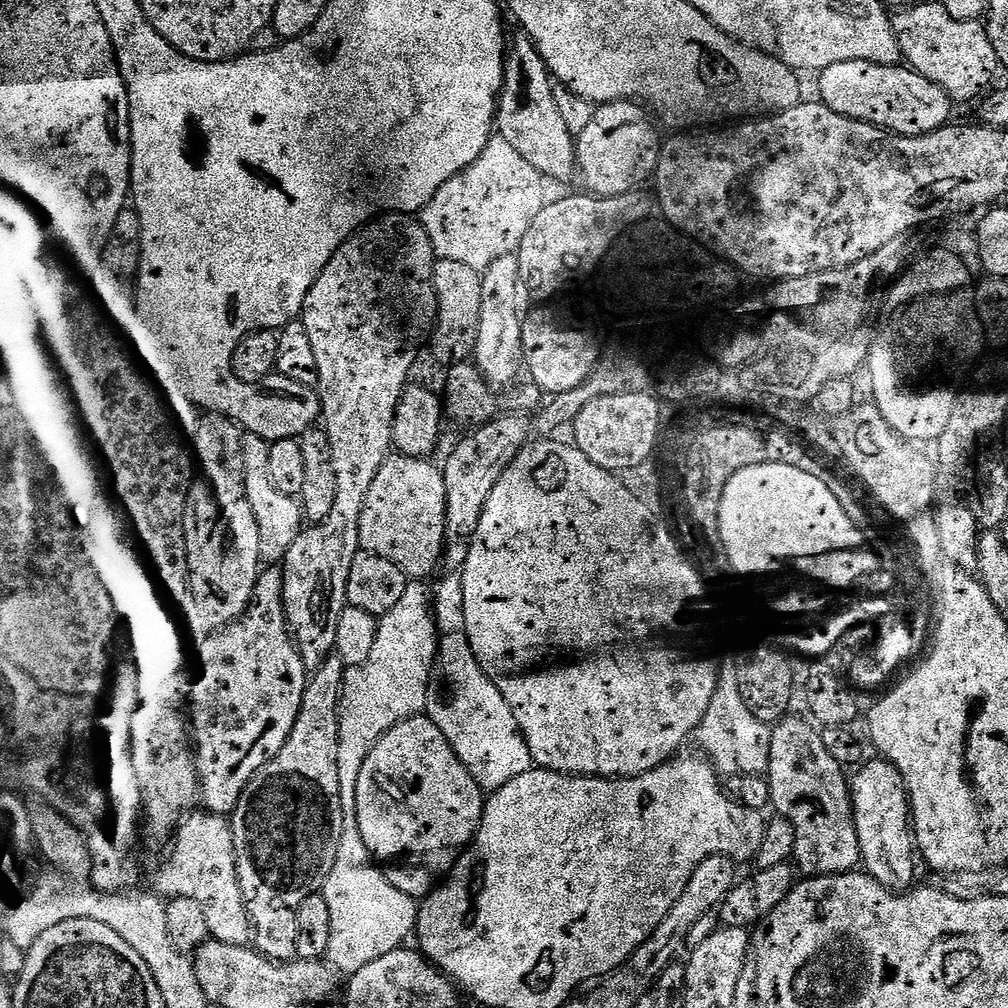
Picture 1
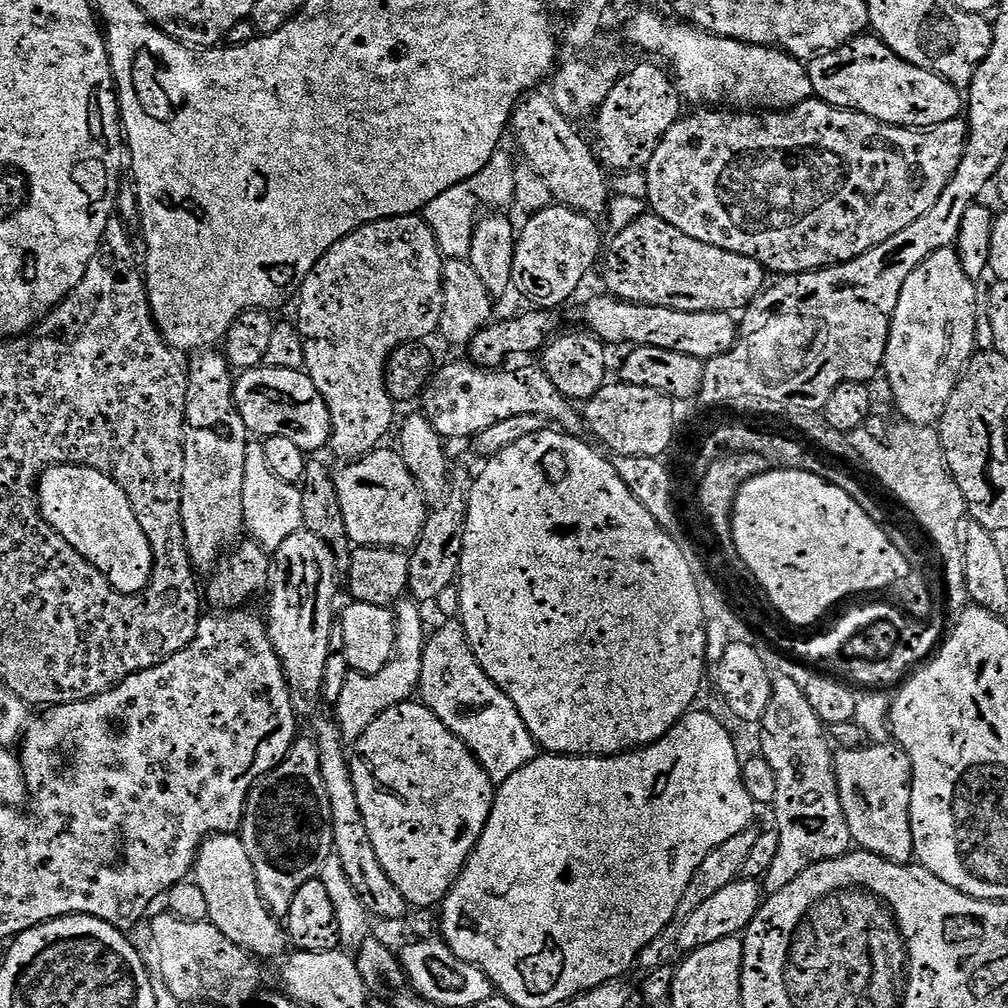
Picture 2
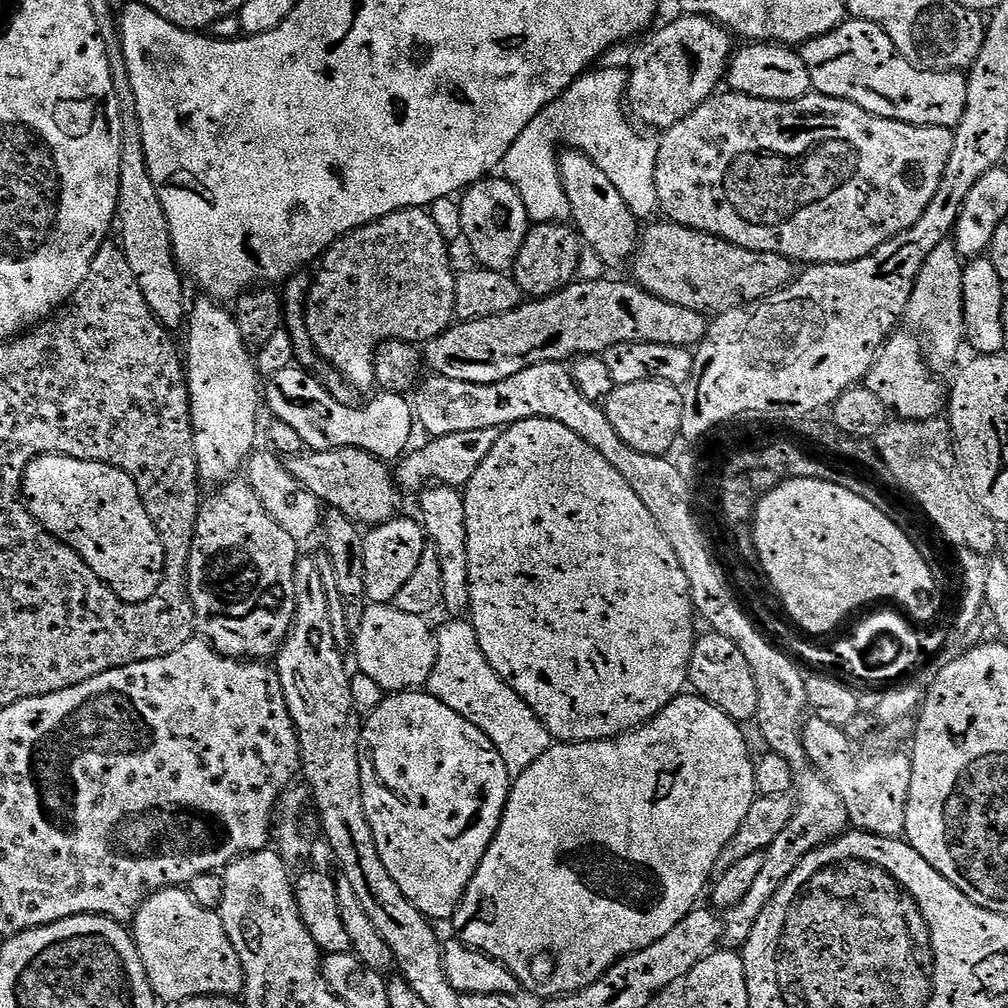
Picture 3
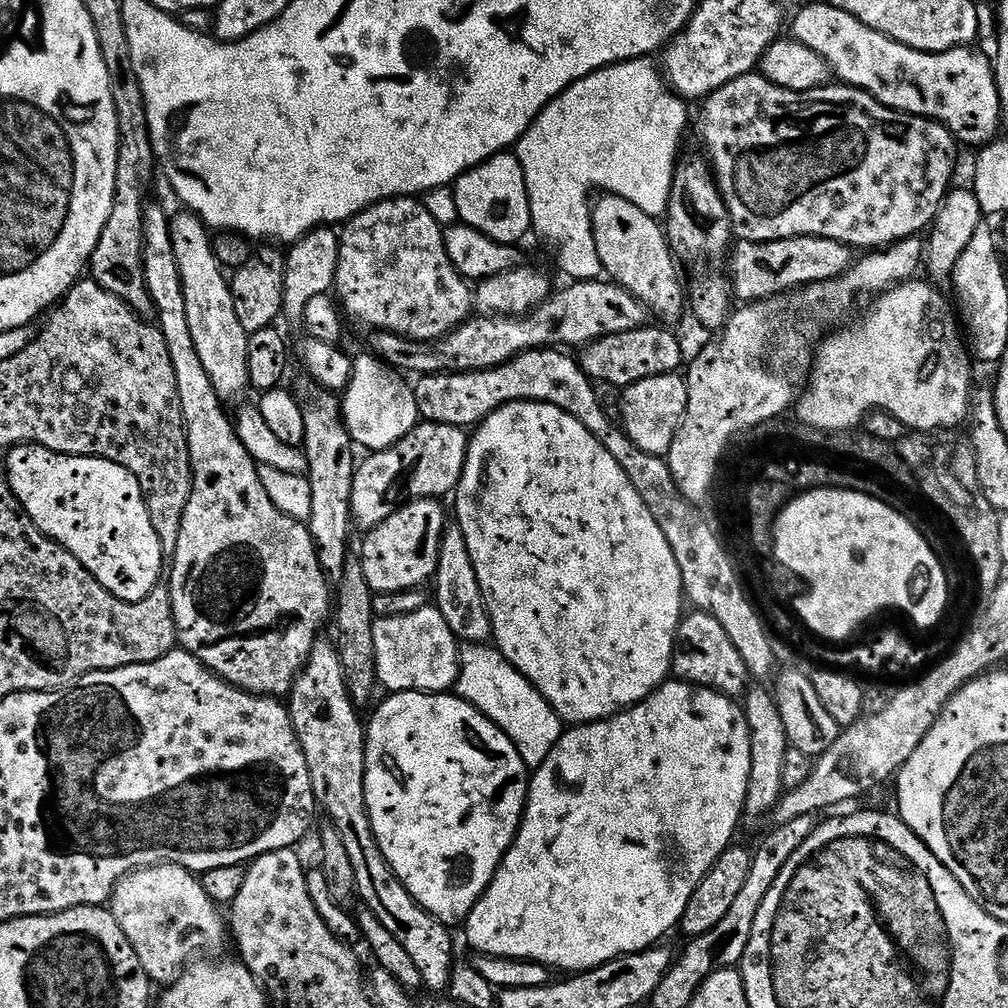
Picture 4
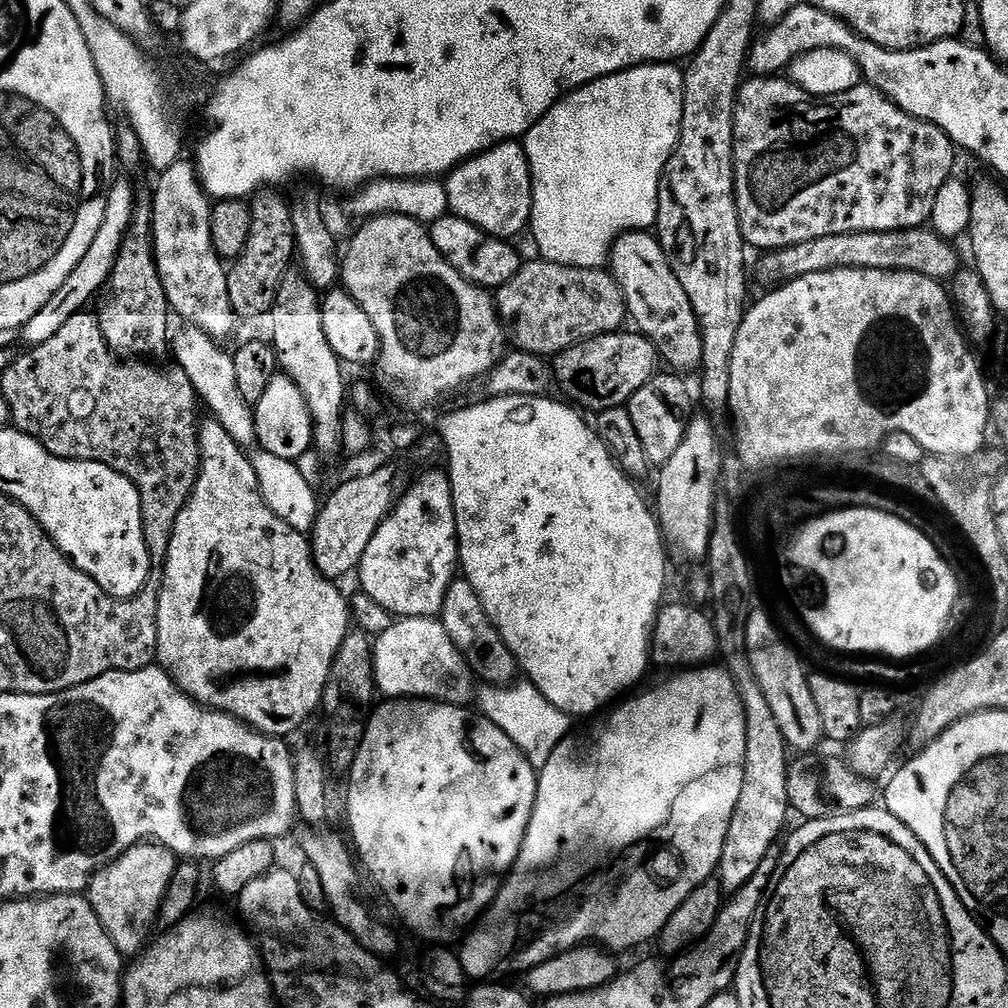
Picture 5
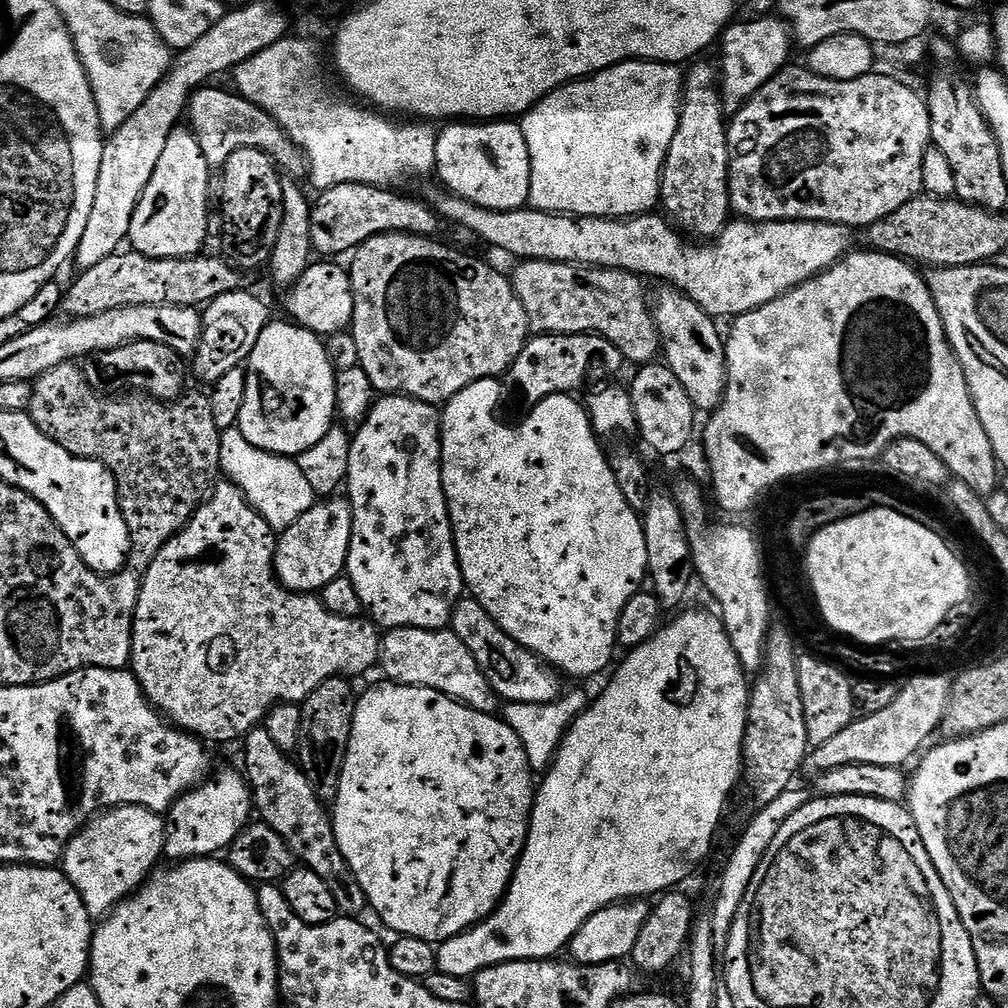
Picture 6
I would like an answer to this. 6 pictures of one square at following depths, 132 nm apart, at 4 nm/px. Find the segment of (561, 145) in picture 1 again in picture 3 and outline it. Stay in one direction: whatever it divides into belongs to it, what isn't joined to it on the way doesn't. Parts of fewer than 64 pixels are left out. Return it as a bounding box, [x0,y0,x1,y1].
[559,150,642,265]

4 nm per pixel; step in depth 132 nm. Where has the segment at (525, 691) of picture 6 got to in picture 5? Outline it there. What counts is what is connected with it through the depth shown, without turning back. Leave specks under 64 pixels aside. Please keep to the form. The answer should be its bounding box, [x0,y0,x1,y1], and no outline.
[438,579,517,684]

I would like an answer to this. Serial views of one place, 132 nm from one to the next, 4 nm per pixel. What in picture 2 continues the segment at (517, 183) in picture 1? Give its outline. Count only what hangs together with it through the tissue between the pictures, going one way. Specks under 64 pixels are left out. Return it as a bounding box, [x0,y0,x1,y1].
[422,150,518,260]

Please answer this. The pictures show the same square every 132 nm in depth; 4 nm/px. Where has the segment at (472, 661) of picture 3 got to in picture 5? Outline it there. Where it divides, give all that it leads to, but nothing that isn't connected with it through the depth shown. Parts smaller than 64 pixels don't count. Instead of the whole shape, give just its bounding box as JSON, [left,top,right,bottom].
[475,682,570,766]

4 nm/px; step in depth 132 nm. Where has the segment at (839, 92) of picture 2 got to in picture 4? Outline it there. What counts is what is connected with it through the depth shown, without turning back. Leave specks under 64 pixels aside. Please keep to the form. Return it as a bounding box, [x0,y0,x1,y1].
[790,2,1001,146]

